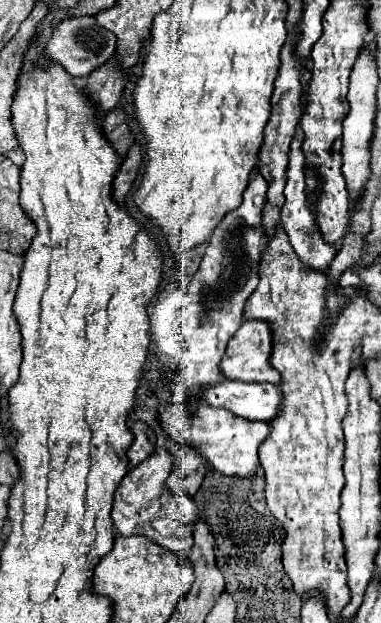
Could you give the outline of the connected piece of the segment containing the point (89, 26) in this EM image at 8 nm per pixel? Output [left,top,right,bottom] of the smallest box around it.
[44,17,114,77]

